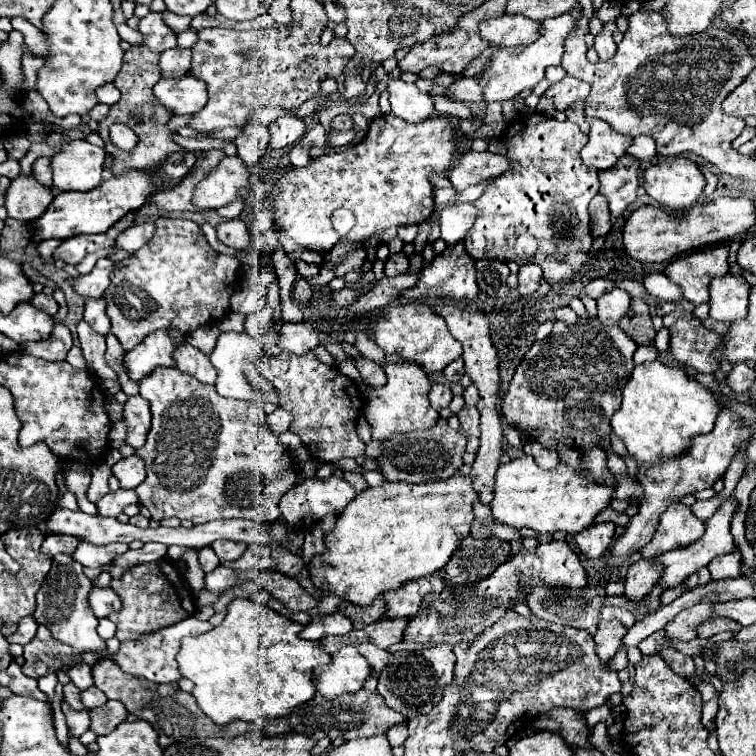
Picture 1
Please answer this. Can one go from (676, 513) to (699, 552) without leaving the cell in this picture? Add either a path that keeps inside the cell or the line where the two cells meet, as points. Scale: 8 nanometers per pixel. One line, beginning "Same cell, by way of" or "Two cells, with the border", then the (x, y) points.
Two cells, with the border (656, 560), (665, 552), (670, 552), (677, 548), (685, 548), (685, 546), (690, 546), (697, 540), (700, 540), (706, 530), (705, 523)

